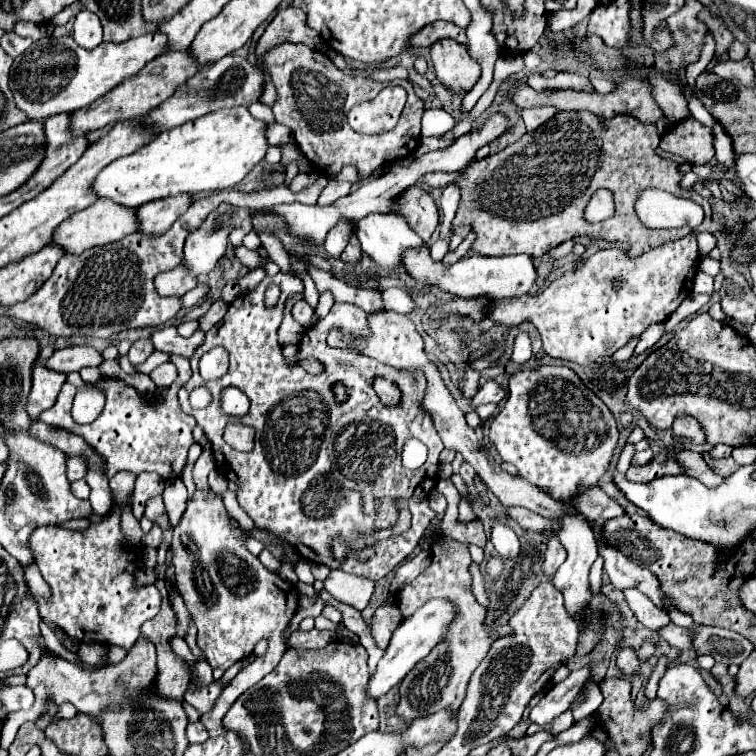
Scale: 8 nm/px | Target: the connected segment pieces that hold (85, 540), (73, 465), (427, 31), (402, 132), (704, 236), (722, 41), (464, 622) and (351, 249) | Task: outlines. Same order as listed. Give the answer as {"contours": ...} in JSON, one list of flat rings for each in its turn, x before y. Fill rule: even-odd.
{"contours":[[[113,503,113,509,103,517,101,523,89,525,85,531,71,529,41,529,37,527,29,537,29,551,51,589,51,597,37,597,29,591,33,601,39,605,39,615,45,623,55,623,75,641,97,641,105,645,121,645,131,649,137,637,141,635,141,625,147,619,153,619,159,613,161,593,155,585,139,587,135,585,135,571,144,567,143,553,138,547,130,544,121,545,125,541,125,533,121,531,121,511]],[[67,455,67,479,85,477,85,473,87,473,87,463,83,461,83,457,69,457]],[[435,21,435,23,423,27,423,31,419,31,419,35,415,35,415,39,411,39,411,45,413,47,431,47,433,43,437,43,441,39,453,39,453,41,469,47,465,29,461,29,453,23,447,23,447,21]],[[283,43,279,47,273,47,265,55,265,65,279,91,279,103,275,103,273,107,277,123,287,125,291,129,293,139,299,145,301,153,323,175,335,175,345,165,353,163,357,165,361,177,367,179,373,169,383,167,395,159,403,159,417,149,421,115,425,111,425,105,415,95,409,81,401,81,401,79,395,81,395,85,401,85,407,91,407,103,395,129,389,131,387,135,367,137,351,131,347,123,347,111,355,103,375,95,377,87,383,87,381,83,371,81,371,77,363,77,363,75,345,75,333,65,333,61,327,55,301,43,295,45]],[[708,232,699,233,697,235,697,242,699,253,703,257,707,256,709,252,717,245,715,236]],[[703,7,703,11,699,13,699,19,711,29,711,33,713,33,713,37,715,37,715,41,717,41,717,55,723,55,723,53,727,53,727,49,729,49,729,45,731,45,731,41,733,41,733,35,729,33,729,29,727,29,727,25,723,23,723,19,715,19,711,13,709,13,709,9,707,7]],[[437,535,437,543,433,545,431,551,431,565,398,593,397,605,404,618,411,616,413,611,417,611,429,599,447,599,455,607,455,619,453,619,455,623,447,627,443,641,411,669,409,675,399,685,401,701,397,705,397,715,403,719,405,725,409,725,419,717,433,715,441,709,447,709,453,715,457,715,465,699,467,683,473,671,487,655,491,643,499,637,513,633,509,625,503,625,501,629,495,631,485,627,487,609,477,603,471,591,469,565,471,565,471,555,465,543,459,543,445,535]],[[353,233,349,245,345,247,345,251,341,255,341,259,347,263,355,263,355,261,359,261,359,257,361,257,361,247,359,247,359,241,355,239,355,233]]]}

